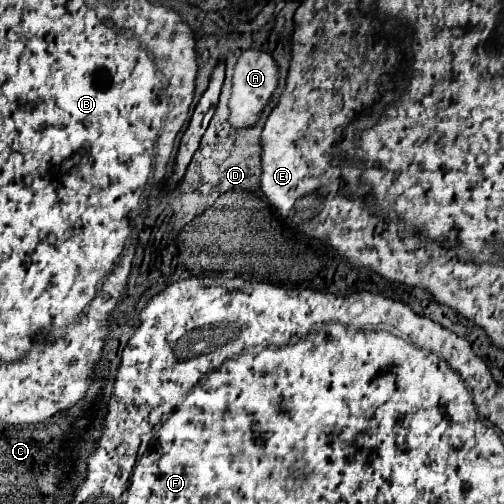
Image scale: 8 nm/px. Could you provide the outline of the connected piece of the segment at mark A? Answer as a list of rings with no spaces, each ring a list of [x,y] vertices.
[[[260,50],[242,52],[242,56],[236,62],[234,78],[232,78],[232,96],[230,96],[230,104],[228,104],[230,126],[234,130],[252,128],[258,122],[264,106],[270,102],[276,86],[278,86],[278,70],[276,70],[272,56],[268,52],[260,52]]]

